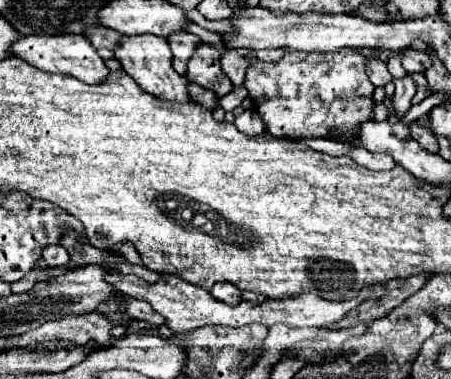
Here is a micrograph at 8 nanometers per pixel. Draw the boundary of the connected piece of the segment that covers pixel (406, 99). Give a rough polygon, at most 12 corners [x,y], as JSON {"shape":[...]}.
{"shape":[[409,76],[395,82],[389,116],[403,118],[413,106],[415,82]]}

